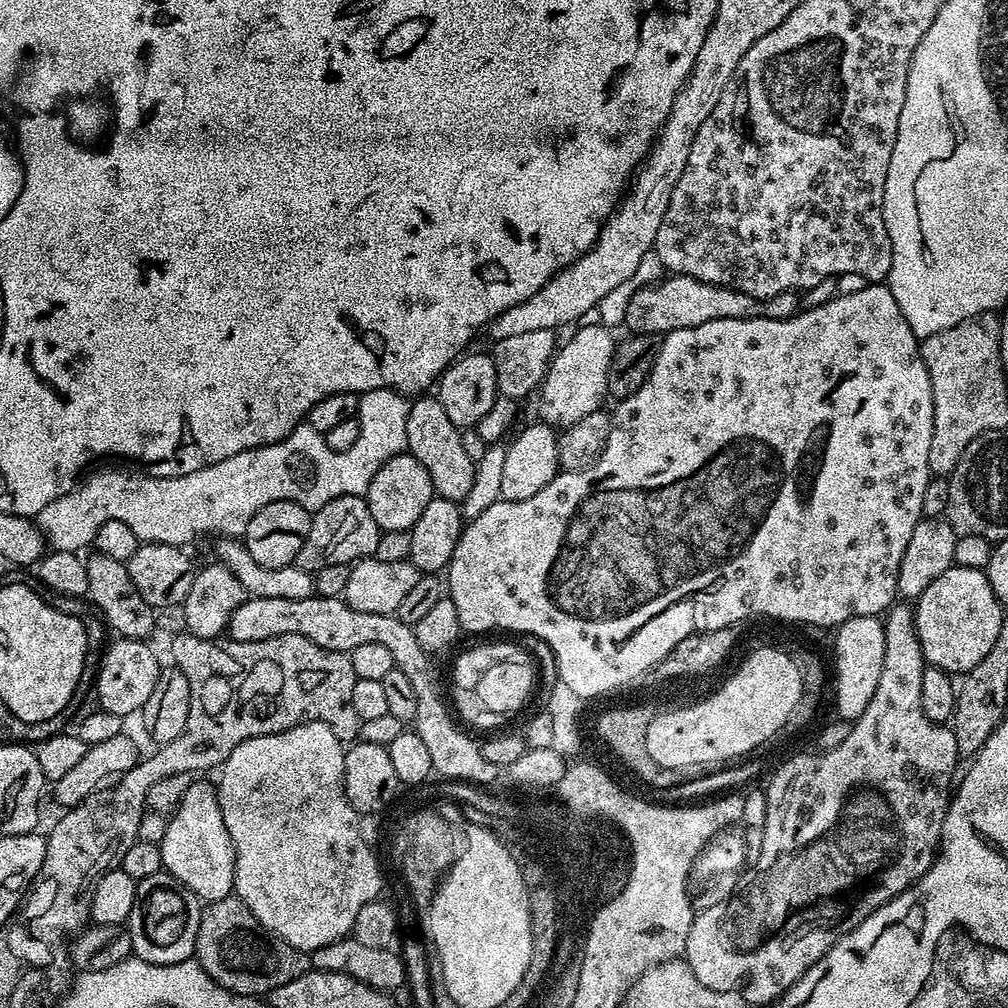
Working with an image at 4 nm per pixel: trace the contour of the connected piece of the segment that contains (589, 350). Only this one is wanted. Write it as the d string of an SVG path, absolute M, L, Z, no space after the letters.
M599 322L580 328L568 341L557 347L552 365L538 389L540 396L540 416L543 423L557 430L569 428L574 422L582 422L586 414L601 411L603 400L608 396L608 375L612 365L612 355L616 353L617 337Z

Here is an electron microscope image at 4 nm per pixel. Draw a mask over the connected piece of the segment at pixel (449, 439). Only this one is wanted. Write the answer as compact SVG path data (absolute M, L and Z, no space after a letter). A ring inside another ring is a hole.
M417 397L409 405L406 420L407 451L426 466L430 474L433 491L447 500L462 502L470 492L474 474L475 461L467 457L461 440L461 429L454 426L443 410L439 399Z

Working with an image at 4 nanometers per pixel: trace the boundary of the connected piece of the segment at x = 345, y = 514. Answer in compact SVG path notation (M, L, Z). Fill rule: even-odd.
M339 496L312 512L310 534L306 534L302 550L298 550L295 565L315 574L326 566L351 566L358 560L375 557L380 533L378 522L374 522L374 514L370 514L370 506L364 496Z

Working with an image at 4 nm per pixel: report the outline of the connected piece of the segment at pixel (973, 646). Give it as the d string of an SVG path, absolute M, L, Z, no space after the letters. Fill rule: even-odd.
M950 567L946 574L941 574L926 586L926 590L914 604L916 614L916 633L922 646L925 661L933 668L940 668L949 674L963 674L978 666L986 654L990 654L990 646L994 646L994 638L998 638L998 630L1002 627L1005 609L998 602L994 590L988 581L988 573L982 568Z

